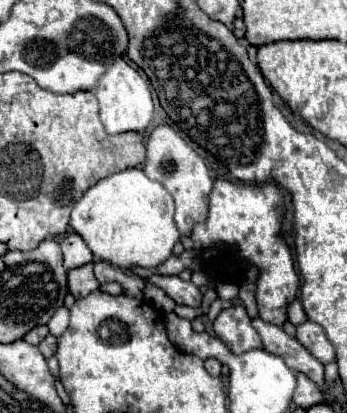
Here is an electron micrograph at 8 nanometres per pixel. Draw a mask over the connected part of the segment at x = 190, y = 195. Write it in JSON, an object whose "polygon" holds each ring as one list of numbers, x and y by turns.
{"polygon":[[162,124,162,126,156,126,150,138,146,140,144,172,148,178,158,180,170,192,170,196,176,202,174,222,182,236,190,236,194,224,206,220,210,190,214,184,204,160,190,148,190,144,184,138,180,138,178,132,174,132,168,124]]}

